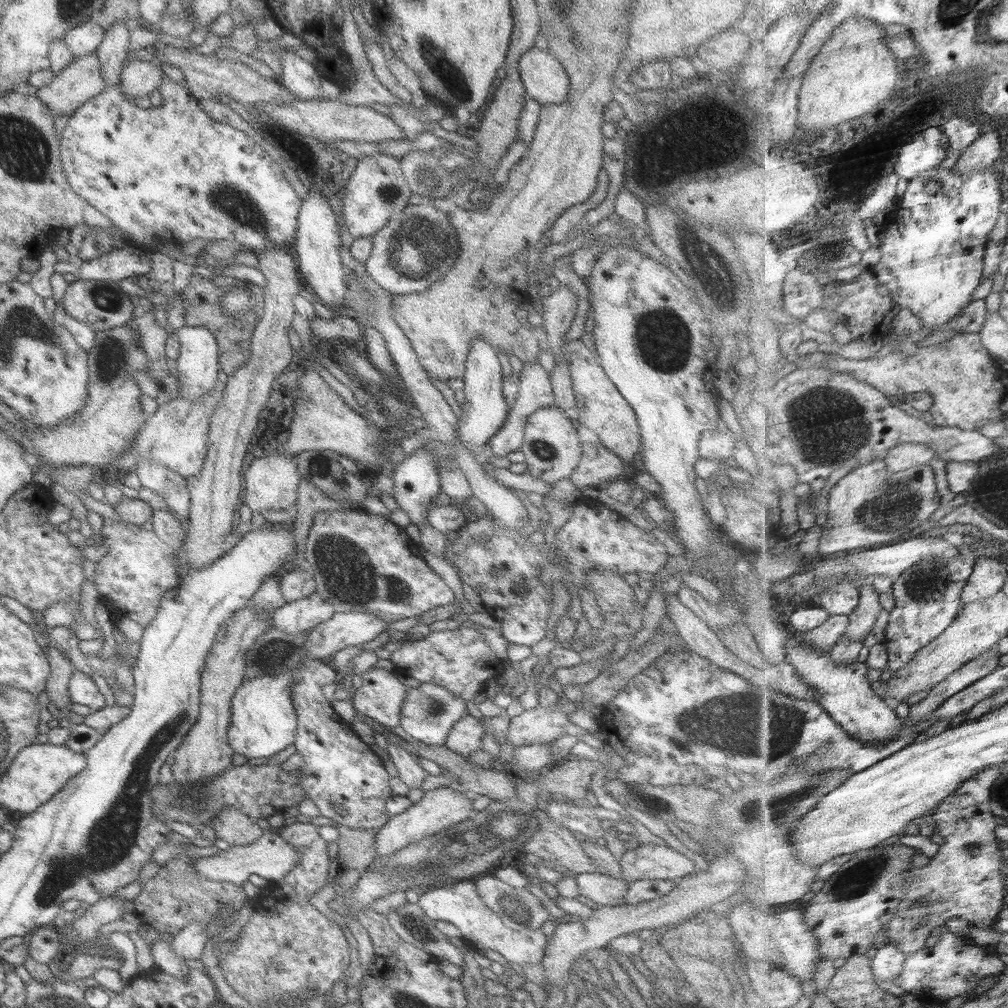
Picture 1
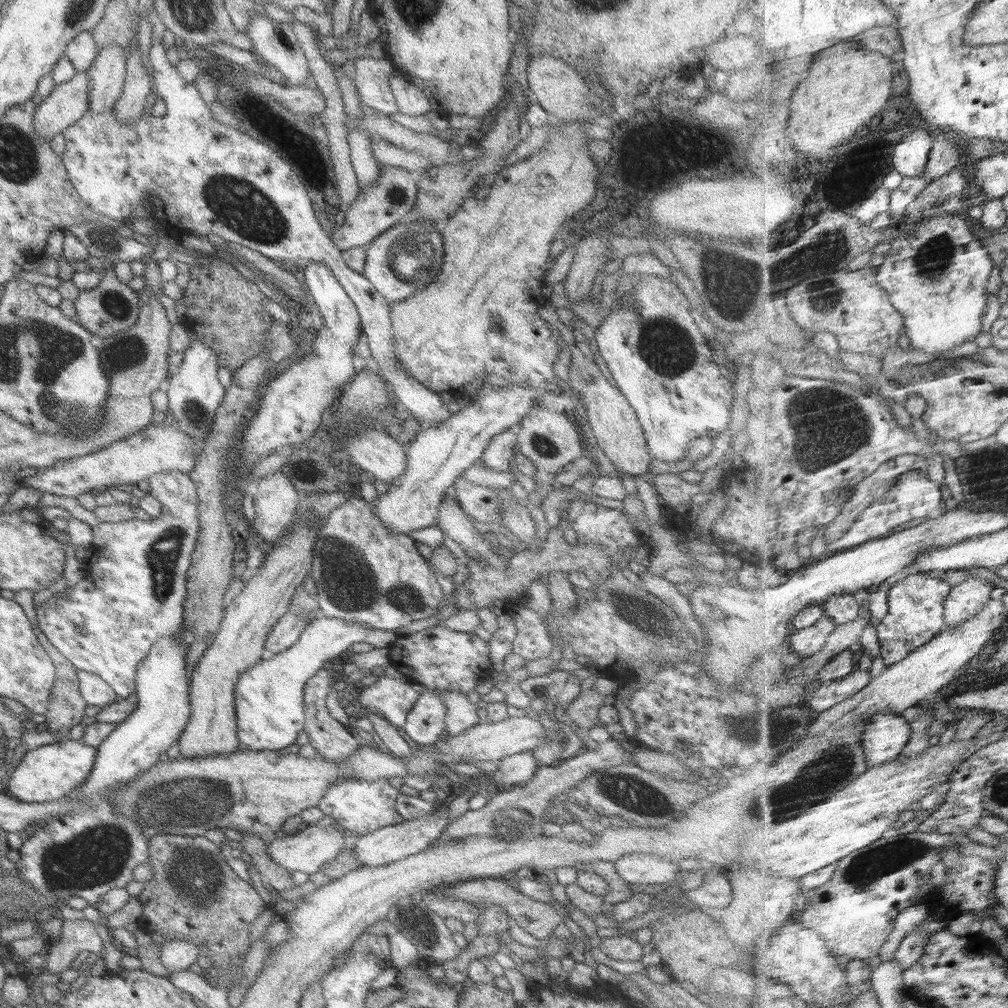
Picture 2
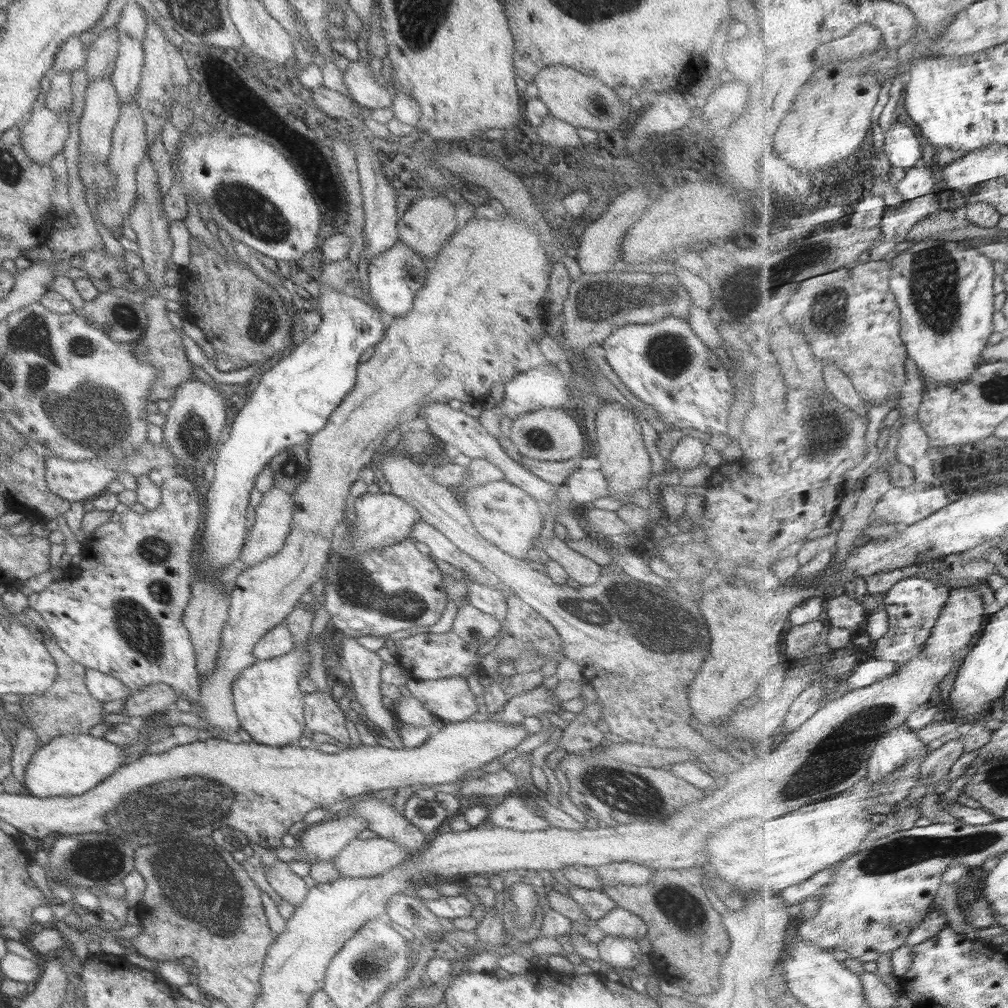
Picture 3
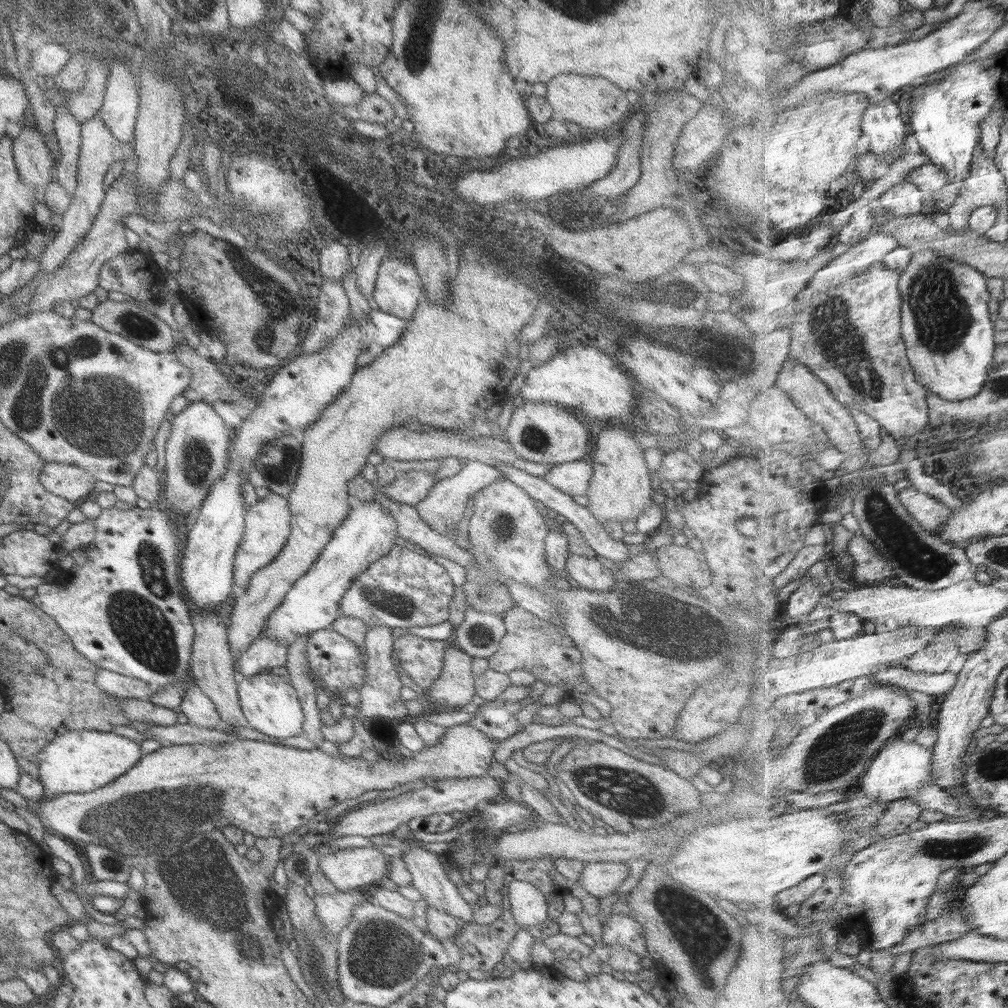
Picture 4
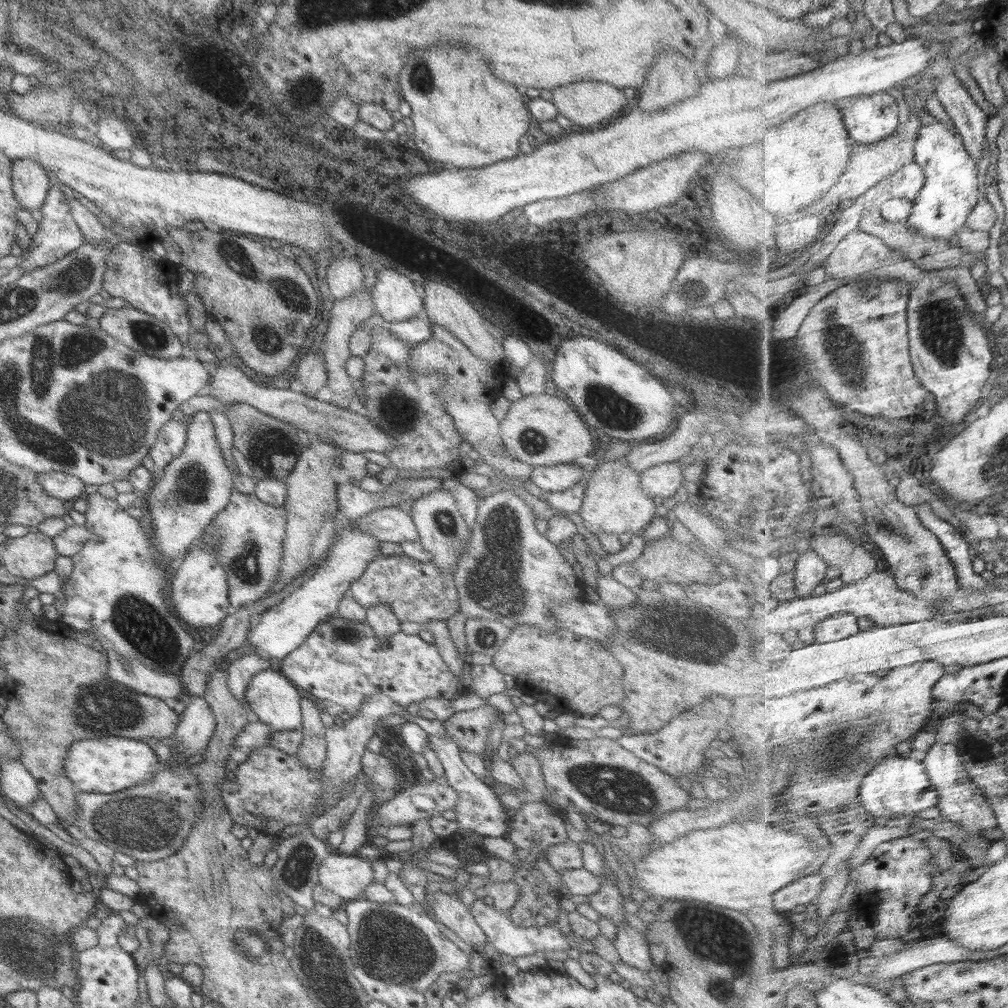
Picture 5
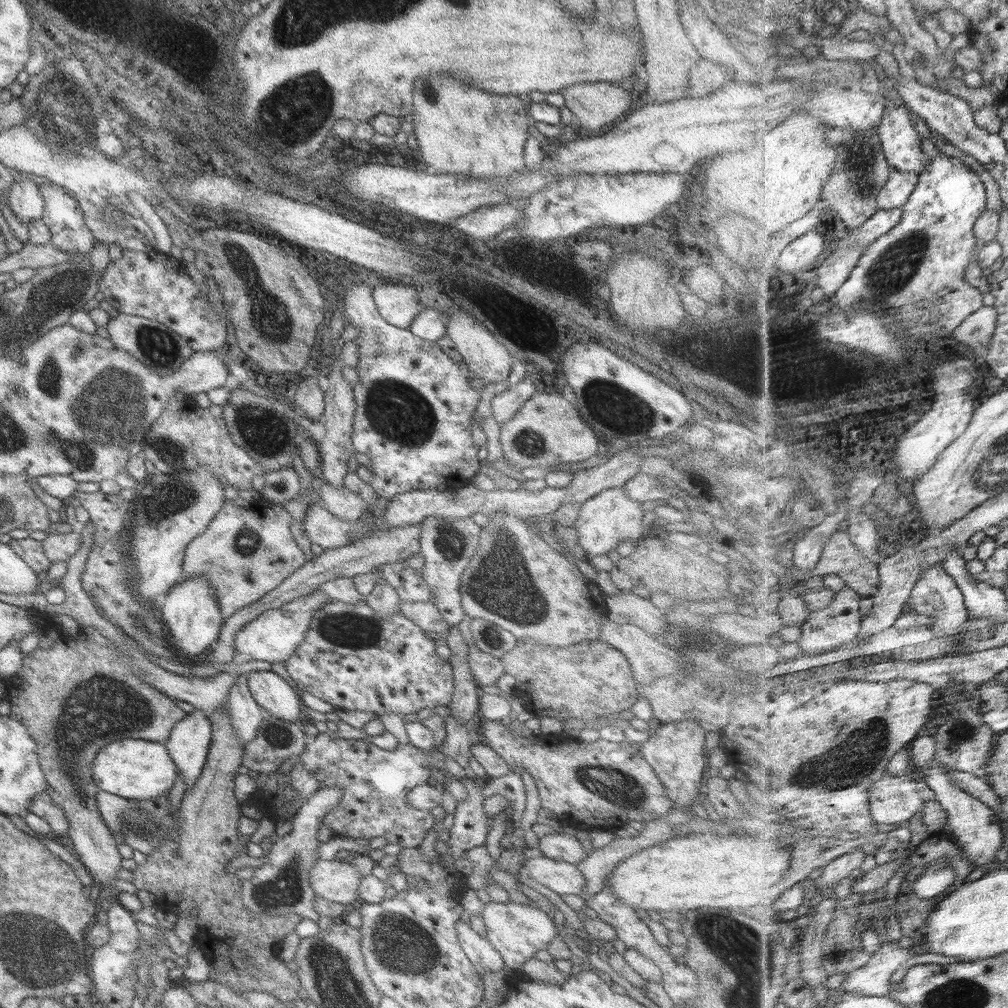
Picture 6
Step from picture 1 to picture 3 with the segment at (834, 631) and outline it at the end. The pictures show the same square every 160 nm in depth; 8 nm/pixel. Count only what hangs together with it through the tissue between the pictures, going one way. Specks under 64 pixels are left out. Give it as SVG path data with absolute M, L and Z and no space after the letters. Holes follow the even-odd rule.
M825 619L811 622L803 626L792 626L785 635L784 656L788 659L795 658L799 654L805 654L813 648L813 644L819 640L819 634L831 628Z

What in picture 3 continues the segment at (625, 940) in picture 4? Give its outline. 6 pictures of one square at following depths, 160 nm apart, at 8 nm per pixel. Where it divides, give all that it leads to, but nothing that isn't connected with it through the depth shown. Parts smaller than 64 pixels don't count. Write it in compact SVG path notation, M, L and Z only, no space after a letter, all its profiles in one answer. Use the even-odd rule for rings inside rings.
M613 907L605 916L596 920L596 926L604 935L639 940L646 935L645 923L636 915L619 907Z

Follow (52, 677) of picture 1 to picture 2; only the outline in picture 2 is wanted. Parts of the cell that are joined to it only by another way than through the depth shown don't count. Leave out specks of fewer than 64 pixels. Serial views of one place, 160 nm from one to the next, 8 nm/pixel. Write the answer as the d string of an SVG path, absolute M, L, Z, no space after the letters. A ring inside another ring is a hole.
M36 621L30 623L33 635L43 648L54 666L54 683L52 684L47 708L42 715L44 725L54 740L64 740L72 726L79 725L87 704L81 698L76 677L76 668L55 649L39 632Z

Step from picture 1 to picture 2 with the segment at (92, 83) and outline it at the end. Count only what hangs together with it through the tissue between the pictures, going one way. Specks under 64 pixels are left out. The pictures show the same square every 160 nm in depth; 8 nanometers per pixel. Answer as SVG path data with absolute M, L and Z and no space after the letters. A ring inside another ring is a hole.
M85 71L73 73L73 76L67 82L54 84L51 93L39 102L33 113L35 135L39 135L45 141L51 141L51 138L55 135L62 134L67 127L79 121L82 114L88 110L87 92L89 92L89 84Z

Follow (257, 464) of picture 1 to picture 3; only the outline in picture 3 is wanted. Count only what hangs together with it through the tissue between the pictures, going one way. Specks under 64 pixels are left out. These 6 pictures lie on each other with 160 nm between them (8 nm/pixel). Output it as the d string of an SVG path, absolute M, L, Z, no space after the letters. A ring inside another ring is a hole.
M272 486L262 493L239 554L245 566L254 566L282 547L290 529L292 512L293 501L282 490Z

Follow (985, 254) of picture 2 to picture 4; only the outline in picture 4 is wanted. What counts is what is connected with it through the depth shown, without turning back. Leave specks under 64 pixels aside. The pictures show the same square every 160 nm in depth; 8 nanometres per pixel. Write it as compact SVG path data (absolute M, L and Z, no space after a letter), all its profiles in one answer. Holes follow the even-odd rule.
M919 248L913 251L911 264L901 272L900 289L903 294L902 318L908 357L916 371L916 378L929 392L945 400L961 401L975 398L985 387L990 371L995 365L993 356L999 346L995 342L995 325L991 322L987 290L988 277L962 262L955 262L951 256L939 256L937 250Z

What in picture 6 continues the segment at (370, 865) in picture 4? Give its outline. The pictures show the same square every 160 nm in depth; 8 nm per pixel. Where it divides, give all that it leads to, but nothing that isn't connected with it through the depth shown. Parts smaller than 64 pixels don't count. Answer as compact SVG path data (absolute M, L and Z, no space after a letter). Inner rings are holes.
M318 860L315 864L310 866L308 872L308 883L314 895L323 900L334 902L335 904L356 904L358 896L356 895L356 888L361 880L359 873L357 873L352 864L348 860Z

